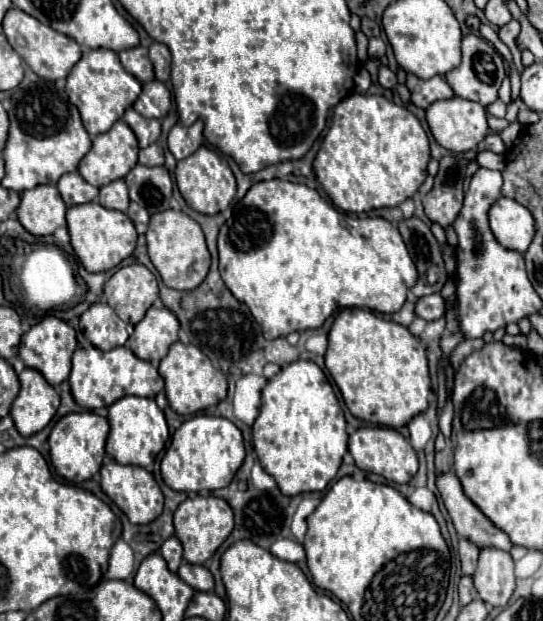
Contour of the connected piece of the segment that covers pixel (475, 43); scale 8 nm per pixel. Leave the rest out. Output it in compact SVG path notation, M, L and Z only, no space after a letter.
M470 33L462 39L462 63L460 63L460 67L452 69L446 75L446 81L458 97L476 101L476 103L488 107L490 103L494 103L498 99L498 89L500 89L500 83L504 77L506 77L506 71L504 71L502 55L496 53L494 47L486 39Z

